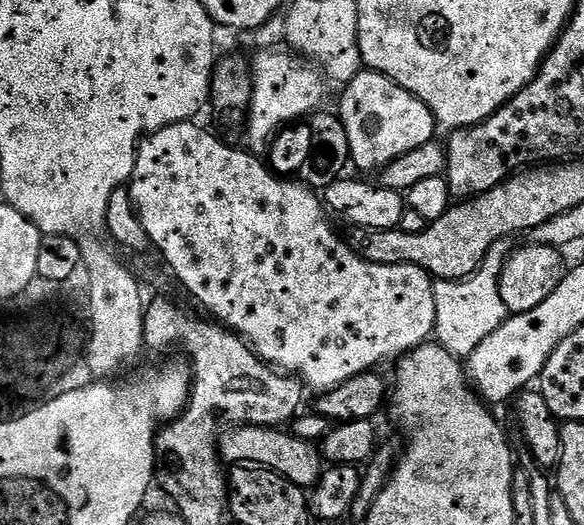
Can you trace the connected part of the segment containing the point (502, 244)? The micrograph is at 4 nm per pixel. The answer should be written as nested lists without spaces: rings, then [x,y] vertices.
[[[499,240],[487,251],[487,257],[477,271],[463,280],[435,280],[435,330],[434,339],[449,355],[466,358],[497,330],[508,318],[505,302],[501,302],[499,275],[503,263],[511,255],[513,248],[507,240]]]

